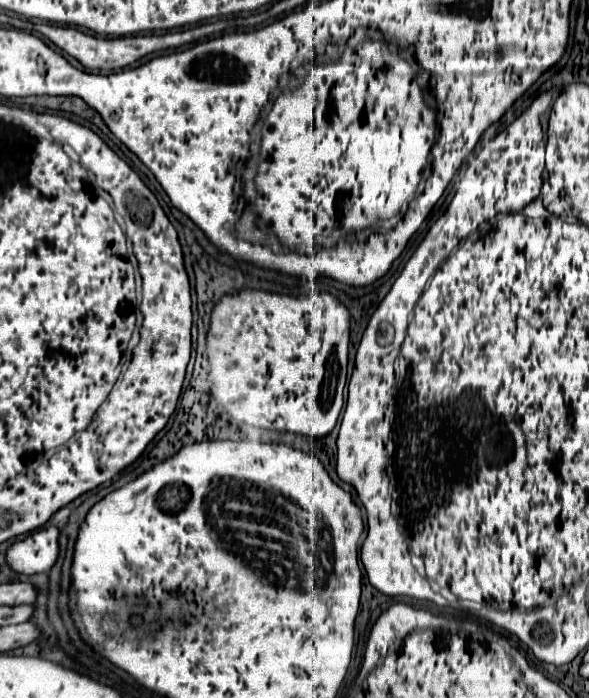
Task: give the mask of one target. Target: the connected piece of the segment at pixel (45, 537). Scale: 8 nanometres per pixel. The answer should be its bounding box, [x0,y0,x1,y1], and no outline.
[6,525,60,575]

